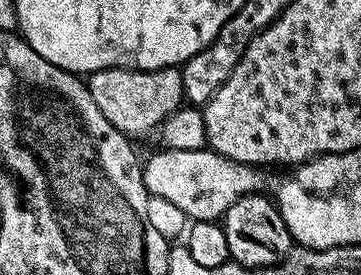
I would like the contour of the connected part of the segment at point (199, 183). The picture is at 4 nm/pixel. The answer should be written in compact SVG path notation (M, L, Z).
M157 149L157 152L143 163L145 188L150 195L162 195L172 201L190 220L220 220L231 205L244 195L258 190L256 166L231 161L219 153L202 149L199 151L170 151Z

